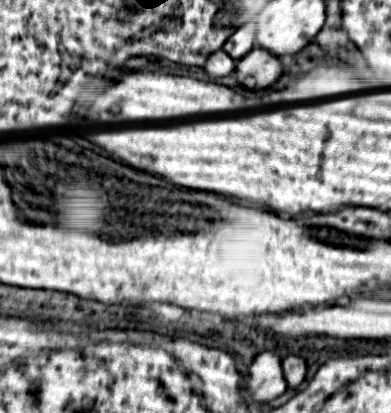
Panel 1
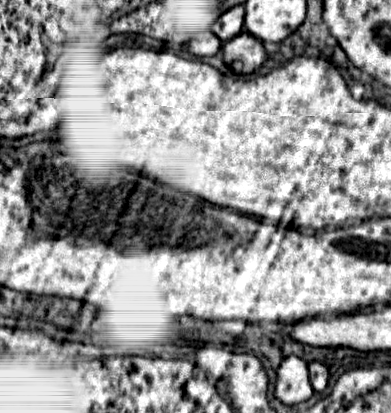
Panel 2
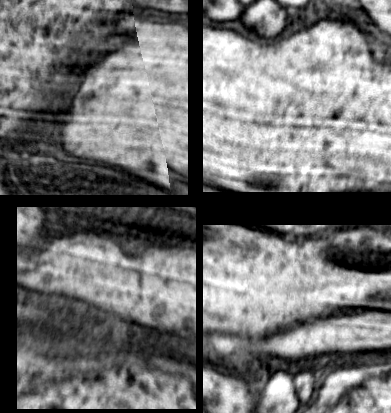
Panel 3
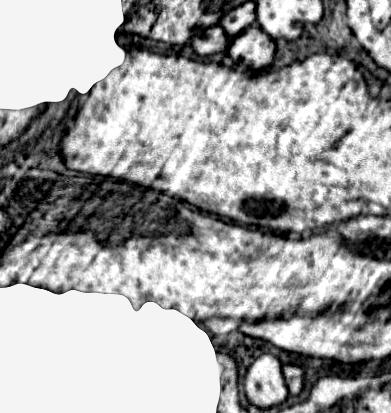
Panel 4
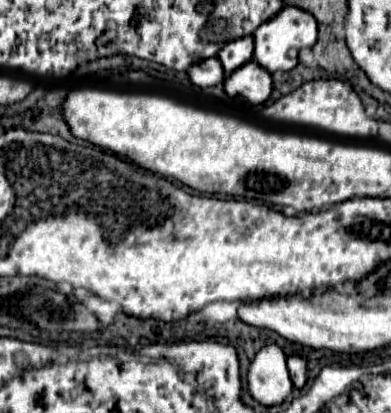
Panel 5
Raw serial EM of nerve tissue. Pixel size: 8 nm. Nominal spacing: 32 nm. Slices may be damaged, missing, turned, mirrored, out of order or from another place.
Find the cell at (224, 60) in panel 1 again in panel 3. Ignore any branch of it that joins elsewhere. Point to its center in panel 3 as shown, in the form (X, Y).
(227, 8)

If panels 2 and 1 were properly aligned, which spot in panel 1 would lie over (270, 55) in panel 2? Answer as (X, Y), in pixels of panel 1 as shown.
(284, 70)

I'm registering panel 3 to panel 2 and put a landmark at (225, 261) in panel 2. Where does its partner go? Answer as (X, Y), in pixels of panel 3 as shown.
(215, 263)

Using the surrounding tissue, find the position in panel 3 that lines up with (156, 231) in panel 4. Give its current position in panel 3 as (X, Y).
(170, 239)

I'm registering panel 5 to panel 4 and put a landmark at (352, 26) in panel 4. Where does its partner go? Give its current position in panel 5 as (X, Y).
(347, 46)

